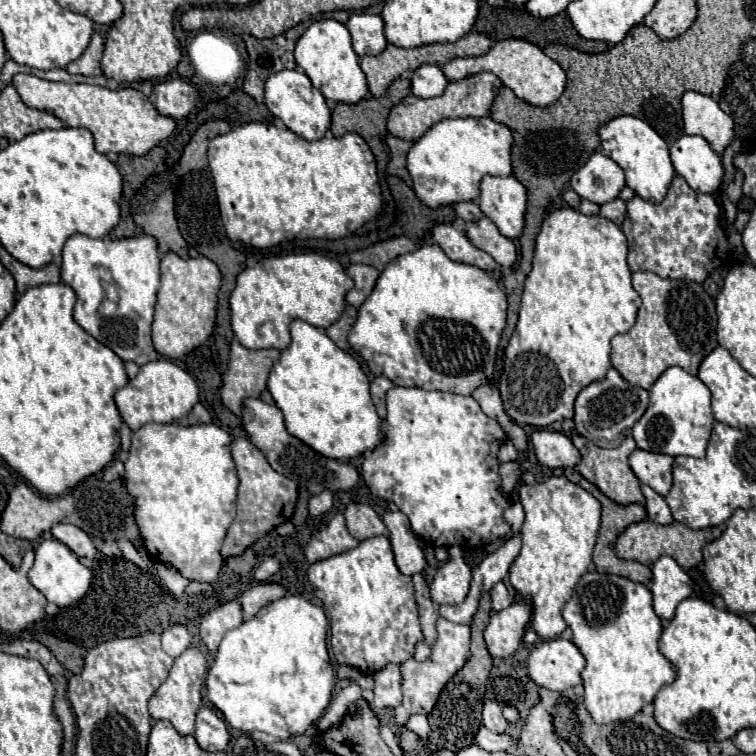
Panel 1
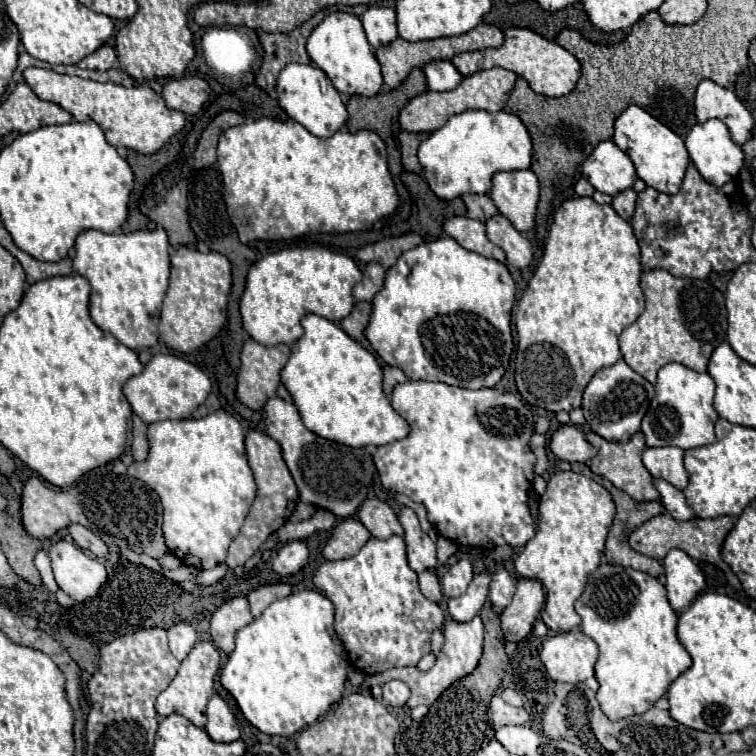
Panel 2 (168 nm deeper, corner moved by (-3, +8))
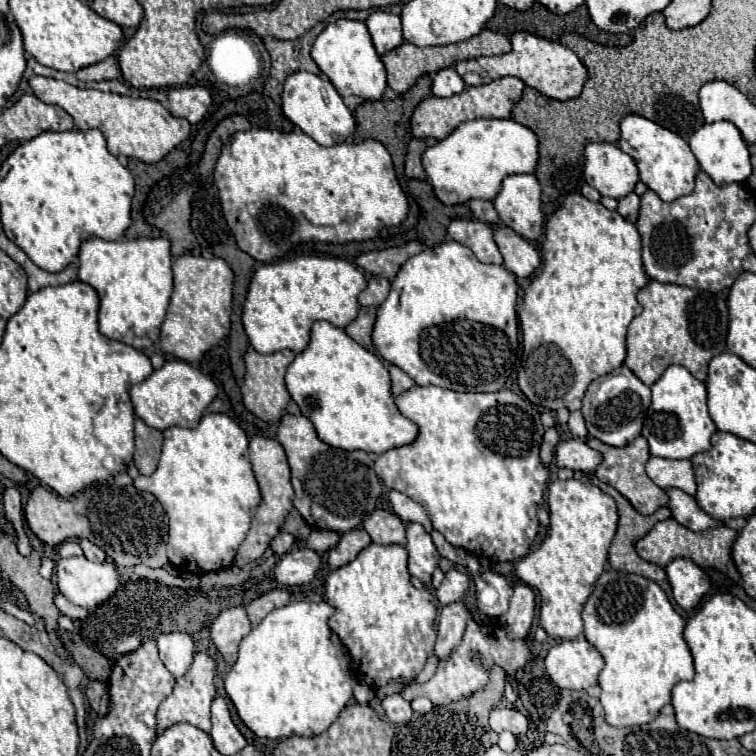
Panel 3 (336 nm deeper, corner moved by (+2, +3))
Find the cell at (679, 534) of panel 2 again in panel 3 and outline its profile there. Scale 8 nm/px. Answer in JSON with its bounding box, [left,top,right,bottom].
[636,519,738,579]

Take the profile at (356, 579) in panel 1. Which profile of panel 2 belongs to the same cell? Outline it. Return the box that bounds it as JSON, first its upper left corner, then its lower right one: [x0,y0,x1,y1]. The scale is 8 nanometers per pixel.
[313,536,445,676]

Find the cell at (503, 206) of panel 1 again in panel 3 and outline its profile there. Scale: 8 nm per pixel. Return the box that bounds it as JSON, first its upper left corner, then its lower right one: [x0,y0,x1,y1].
[494,175,542,239]

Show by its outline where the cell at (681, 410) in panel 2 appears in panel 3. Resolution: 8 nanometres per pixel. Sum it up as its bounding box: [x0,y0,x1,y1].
[642,365,716,459]

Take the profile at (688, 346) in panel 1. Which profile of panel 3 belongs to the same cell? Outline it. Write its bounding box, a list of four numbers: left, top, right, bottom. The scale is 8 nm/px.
[624,281,726,387]

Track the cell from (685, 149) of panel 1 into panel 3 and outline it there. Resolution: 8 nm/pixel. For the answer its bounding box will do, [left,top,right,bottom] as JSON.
[690,121,752,185]

